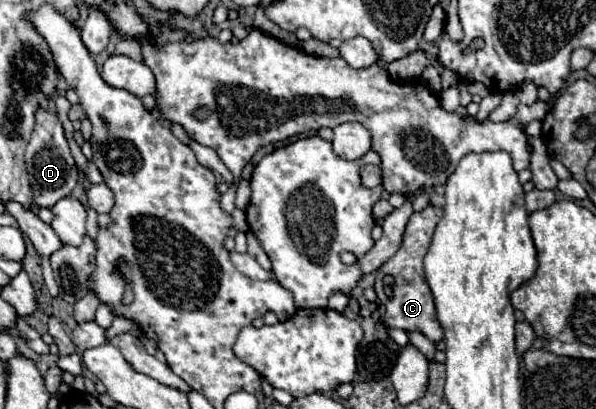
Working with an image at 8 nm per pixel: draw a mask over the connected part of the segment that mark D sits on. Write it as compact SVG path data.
M38 106L38 110L36 110L34 132L32 132L32 138L26 148L26 166L28 166L30 186L32 186L36 204L40 208L52 208L60 198L70 196L70 192L74 190L74 186L78 182L78 168L68 150L62 122L58 120L56 114L44 110L42 106Z

